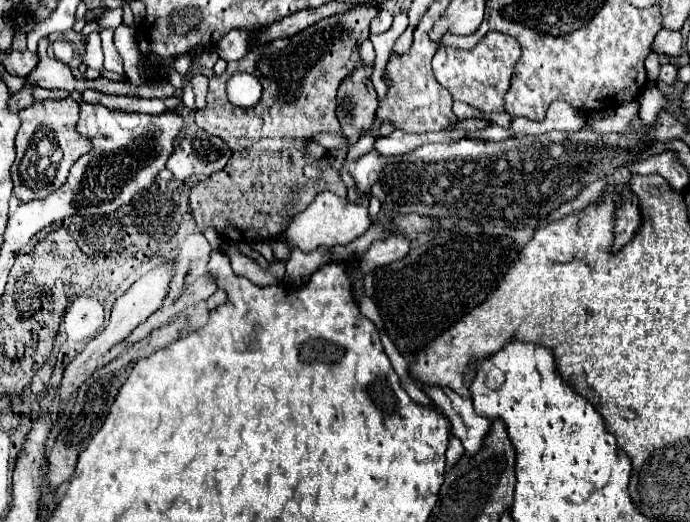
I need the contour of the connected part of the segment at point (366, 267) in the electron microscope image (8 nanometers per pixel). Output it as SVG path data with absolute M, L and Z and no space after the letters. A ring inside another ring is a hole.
M390 234L384 240L374 240L360 258L362 272L368 274L380 266L390 264L392 260L404 258L408 252L410 252L410 242L398 234Z

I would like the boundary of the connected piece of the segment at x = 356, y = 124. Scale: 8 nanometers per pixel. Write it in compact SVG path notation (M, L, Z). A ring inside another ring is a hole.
M370 64L358 66L348 78L342 80L338 88L340 104L346 100L346 112L342 106L338 106L338 120L350 144L356 144L356 140L366 130L370 130L374 122L378 100L376 100L376 90L372 86L370 76L372 76Z

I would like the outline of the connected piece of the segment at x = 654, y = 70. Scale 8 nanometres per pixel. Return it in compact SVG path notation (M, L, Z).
M650 52L648 58L646 58L646 72L648 72L648 80L654 82L658 78L658 72L660 72L660 64L658 64L658 54L656 52Z

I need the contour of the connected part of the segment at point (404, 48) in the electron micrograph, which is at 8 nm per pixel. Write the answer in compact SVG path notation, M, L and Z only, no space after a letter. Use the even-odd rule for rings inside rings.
M408 26L404 32L402 32L402 36L396 40L396 44L394 44L394 52L396 54L404 54L404 52L408 52L408 48L410 48L410 44L412 44L412 34L414 34L414 28L412 26Z

